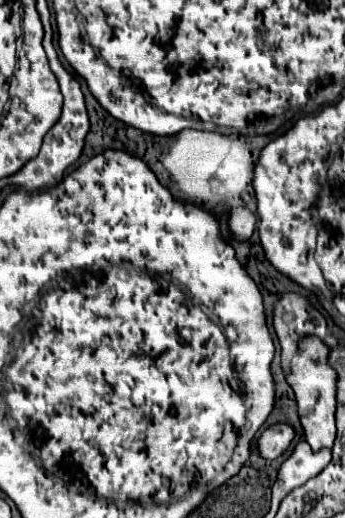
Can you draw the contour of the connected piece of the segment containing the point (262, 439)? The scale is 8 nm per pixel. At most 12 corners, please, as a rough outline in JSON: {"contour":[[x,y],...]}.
{"contour":[[276,423],[256,437],[262,459],[276,459],[294,439],[294,429]]}

